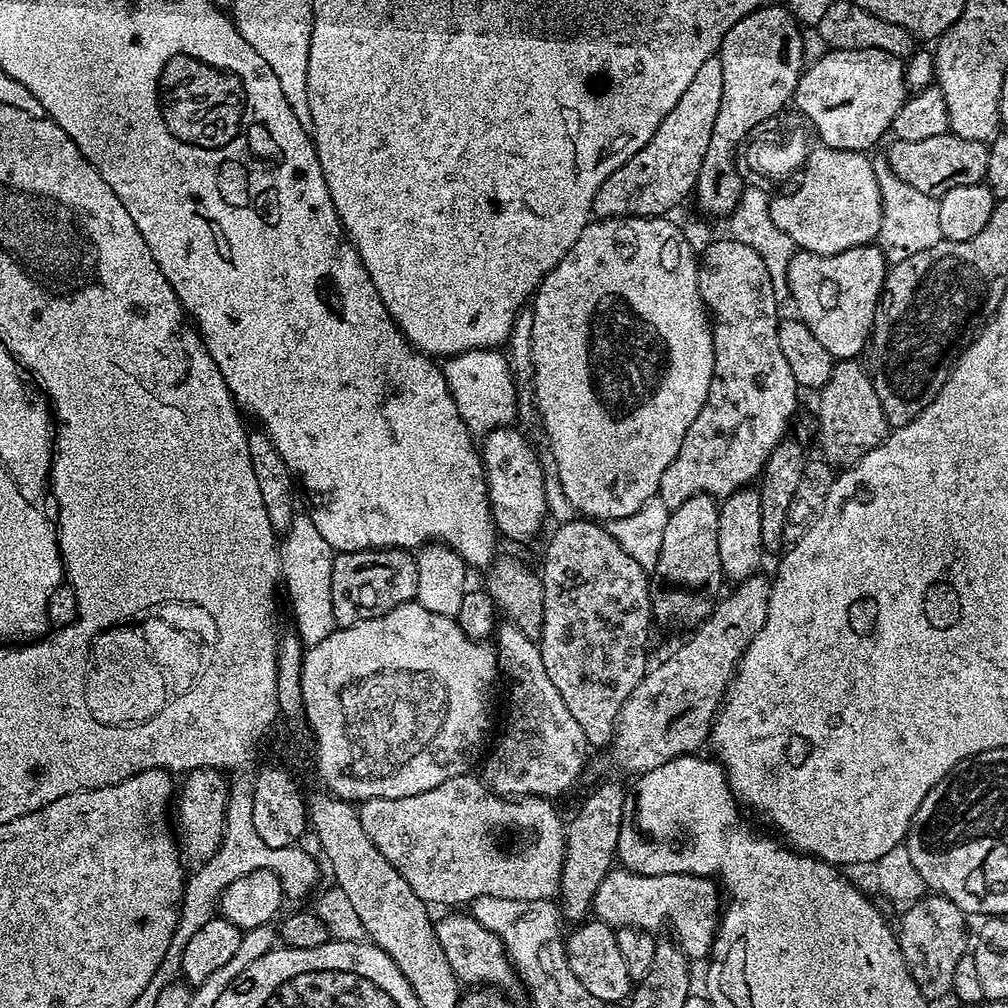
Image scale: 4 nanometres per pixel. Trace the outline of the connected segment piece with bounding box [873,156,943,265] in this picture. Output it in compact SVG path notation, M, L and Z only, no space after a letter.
M875 157L873 168L883 204L882 224L879 226L876 245L889 265L902 262L903 259L910 258L921 250L929 249L930 246L936 245L940 239L943 239L939 221L939 201L935 197L923 194L909 183L902 182L890 170L887 157Z

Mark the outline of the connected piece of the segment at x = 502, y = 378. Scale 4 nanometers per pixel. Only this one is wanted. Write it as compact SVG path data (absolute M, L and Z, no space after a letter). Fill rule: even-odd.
M494 348L466 350L457 356L447 357L442 367L454 406L458 406L458 414L462 414L462 422L466 422L469 432L487 434L495 428L509 427L517 419L518 381L503 351Z

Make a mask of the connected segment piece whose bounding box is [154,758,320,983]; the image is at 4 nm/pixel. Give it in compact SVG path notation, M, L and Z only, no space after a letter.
M257 758L248 759L243 766L230 768L228 775L227 813L224 816L224 834L218 850L208 860L203 861L193 875L187 877L184 885L183 902L180 906L179 921L176 923L174 936L167 947L166 955L159 963L154 976L164 976L168 983L173 983L178 977L182 962L182 951L192 935L212 920L217 913L219 900L226 886L230 886L237 878L250 874L256 869L270 869L282 882L283 892L289 900L304 898L318 884L320 868L317 857L306 854L301 845L290 847L270 847L259 837L254 825L255 773Z

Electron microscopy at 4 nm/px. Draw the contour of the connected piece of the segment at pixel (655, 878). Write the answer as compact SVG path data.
M616 866L613 867L611 871L608 871L605 877L602 878L601 885L598 886L597 893L594 894L591 911L594 913L595 919L602 921L604 924L612 925L613 929L616 930L620 928L636 928L641 932L656 934L659 928L668 927L669 930L672 931L672 933L670 933L671 939L683 950L689 961L696 962L696 960L700 959L703 961L712 951L712 943L716 940L716 927L720 925L722 915L722 888L713 877L693 876L691 872L679 872L678 874L638 874L637 872L629 872L628 869L623 866Z

